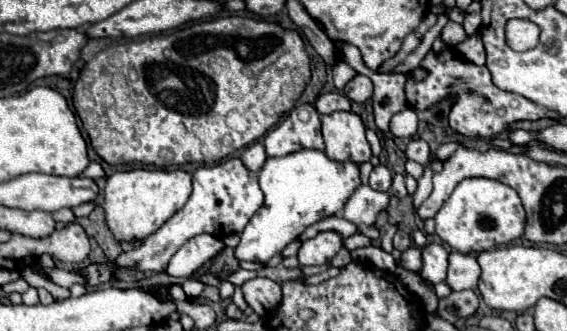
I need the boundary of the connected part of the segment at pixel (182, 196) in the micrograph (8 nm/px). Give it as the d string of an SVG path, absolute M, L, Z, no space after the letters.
M133 168L127 172L115 172L107 178L103 210L107 226L119 242L133 242L147 238L159 230L159 226L173 216L173 212L185 206L191 194L191 174L187 170L161 170L161 168Z

